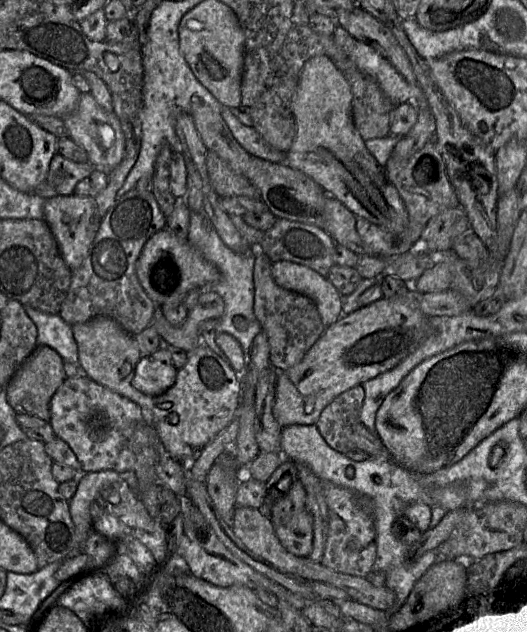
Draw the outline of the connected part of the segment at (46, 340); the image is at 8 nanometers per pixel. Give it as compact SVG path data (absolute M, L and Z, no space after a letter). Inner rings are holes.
M23 306L37 328L37 345L49 346L57 351L64 362L78 367L77 376L85 377L86 372L79 363L78 346L73 328L59 314L47 314L30 306Z

